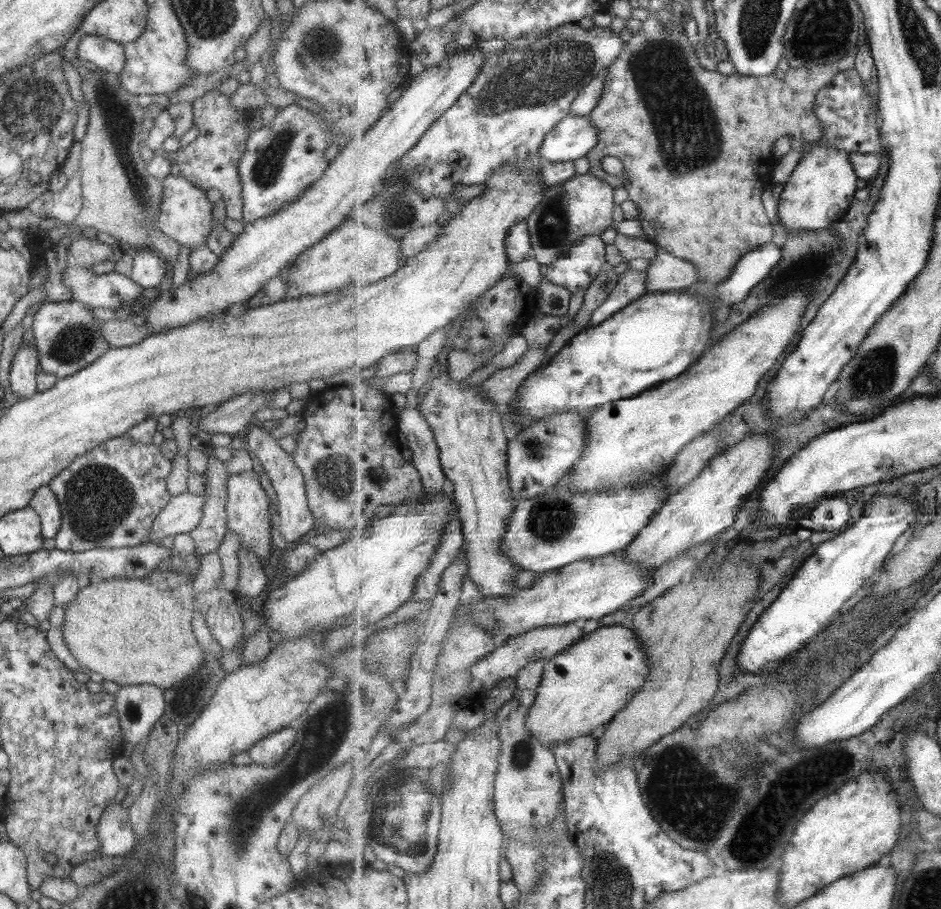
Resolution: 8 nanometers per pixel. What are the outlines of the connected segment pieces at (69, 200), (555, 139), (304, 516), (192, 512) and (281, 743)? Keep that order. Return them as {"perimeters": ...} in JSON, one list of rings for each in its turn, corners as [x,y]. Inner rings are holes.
{"perimeters":[[[[76,170],[58,193],[47,190],[26,207],[36,216],[56,218],[61,224],[72,226],[82,207],[79,173]]],[[[567,115],[546,137],[540,155],[551,162],[585,158],[598,143],[597,129],[589,117]]],[[[256,420],[246,428],[246,442],[249,453],[261,463],[263,471],[269,477],[271,486],[277,495],[278,512],[275,517],[278,530],[286,542],[296,543],[316,523],[308,508],[304,477],[293,463],[290,454],[284,452],[275,438],[271,438],[270,432],[265,432],[261,423]]],[[[189,492],[171,496],[167,505],[153,519],[148,541],[157,544],[163,536],[174,536],[191,532],[200,521],[203,495],[193,496]]],[[[287,726],[277,732],[268,733],[268,736],[256,742],[246,753],[255,764],[269,767],[277,764],[295,742],[296,728]]]]}

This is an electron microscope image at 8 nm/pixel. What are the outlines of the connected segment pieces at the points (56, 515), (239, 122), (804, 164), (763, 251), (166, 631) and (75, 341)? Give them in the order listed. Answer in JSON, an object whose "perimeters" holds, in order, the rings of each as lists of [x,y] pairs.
{"perimeters":[[[[39,486],[30,497],[28,507],[40,518],[42,538],[53,538],[60,525],[61,510],[48,486]]],[[[216,89],[205,92],[203,97],[195,98],[191,102],[191,108],[192,125],[197,127],[198,134],[193,141],[175,152],[180,168],[179,174],[193,183],[193,186],[204,191],[210,188],[219,190],[226,208],[227,218],[241,221],[243,218],[243,201],[238,162],[245,150],[246,140],[251,133],[247,131],[249,115],[235,110],[233,105],[229,104],[229,97],[223,96]]],[[[819,144],[806,154],[797,170],[786,182],[779,199],[780,224],[789,230],[829,230],[845,218],[855,201],[857,190],[856,170],[850,161],[850,153]]],[[[774,241],[748,252],[738,263],[729,280],[718,285],[718,297],[727,304],[741,302],[749,296],[751,288],[757,286],[767,274],[779,264],[781,246]]],[[[154,570],[150,575],[144,576],[142,579],[97,579],[93,582],[83,585],[77,591],[75,598],[68,602],[62,609],[64,610],[64,619],[60,629],[62,630],[62,637],[65,641],[68,651],[74,656],[74,659],[85,668],[92,672],[100,674],[103,679],[110,680],[119,685],[136,685],[136,684],[154,684],[161,690],[169,688],[174,684],[180,682],[185,677],[190,677],[197,666],[202,663],[204,657],[204,649],[198,644],[191,632],[191,619],[193,611],[193,591],[191,582],[194,576],[185,576],[185,574],[175,574],[175,572],[160,572]]],[[[76,300],[62,302],[42,301],[33,314],[33,345],[38,354],[39,366],[43,372],[55,375],[58,379],[76,373],[96,358],[105,354],[110,345],[98,333],[100,321],[93,318],[89,306]]]]}

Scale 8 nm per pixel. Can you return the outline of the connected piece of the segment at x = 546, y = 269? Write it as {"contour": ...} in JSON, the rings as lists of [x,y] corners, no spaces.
{"contour":[[[583,236],[575,241],[573,248],[566,254],[561,255],[555,262],[540,265],[541,278],[550,280],[557,286],[563,286],[572,294],[587,290],[593,281],[599,276],[607,262],[607,246],[601,236]]]}

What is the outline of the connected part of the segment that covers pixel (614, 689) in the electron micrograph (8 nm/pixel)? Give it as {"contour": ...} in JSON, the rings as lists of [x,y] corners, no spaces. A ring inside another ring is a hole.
{"contour":[[[623,623],[600,627],[546,663],[526,727],[549,748],[591,734],[629,704],[645,684],[649,667],[646,652],[631,628]]]}

